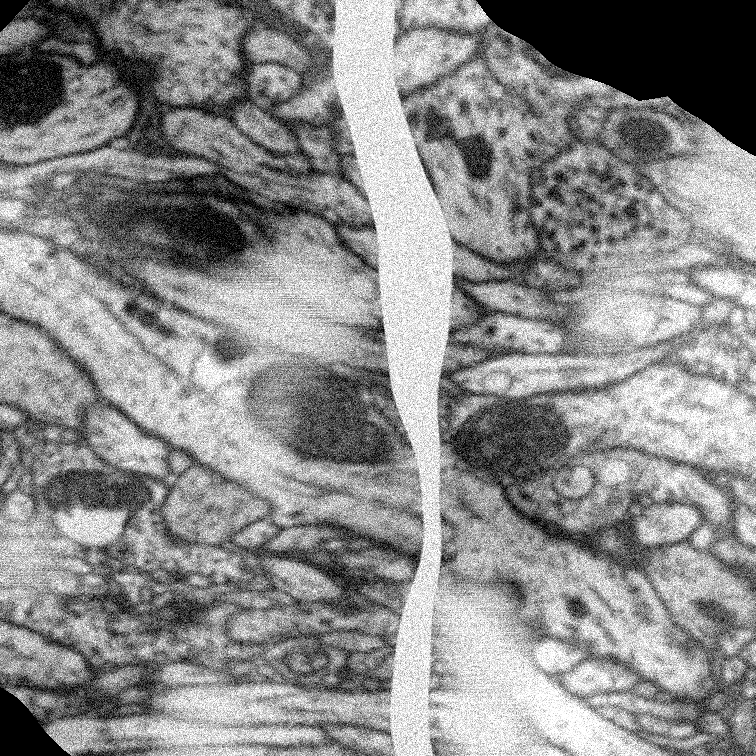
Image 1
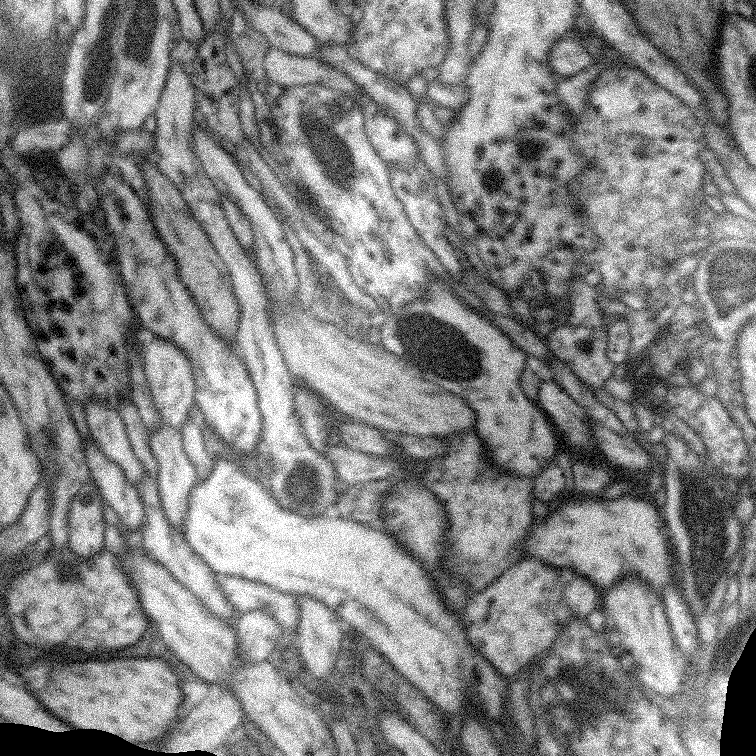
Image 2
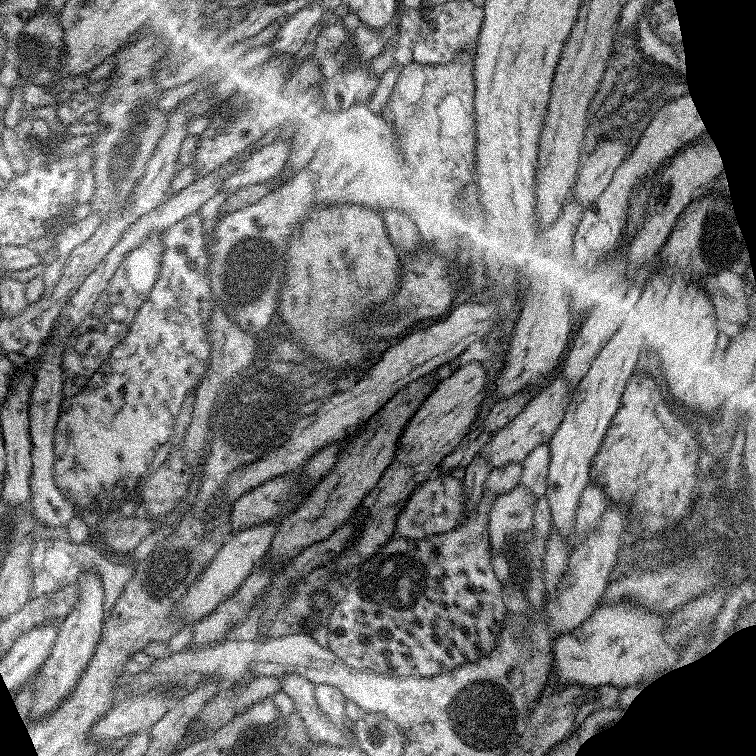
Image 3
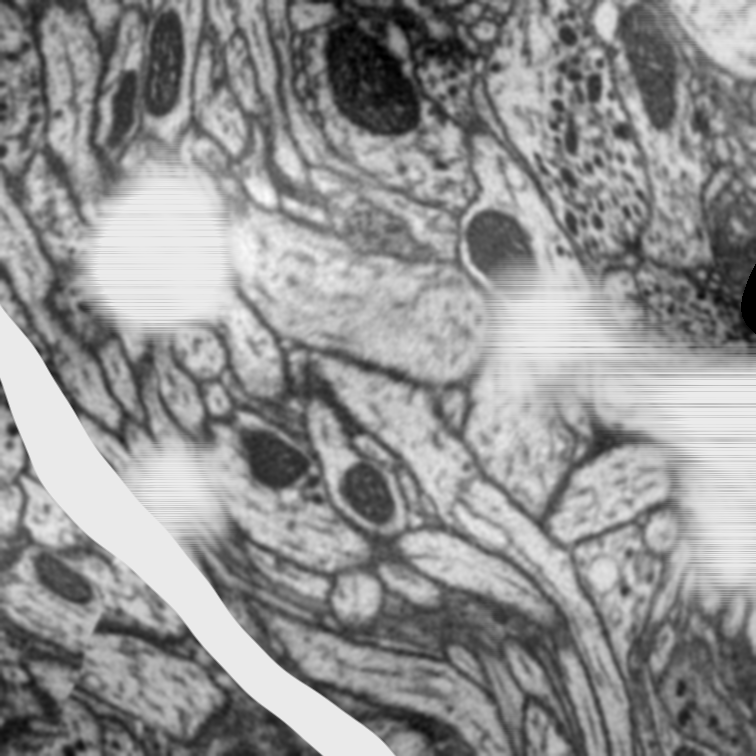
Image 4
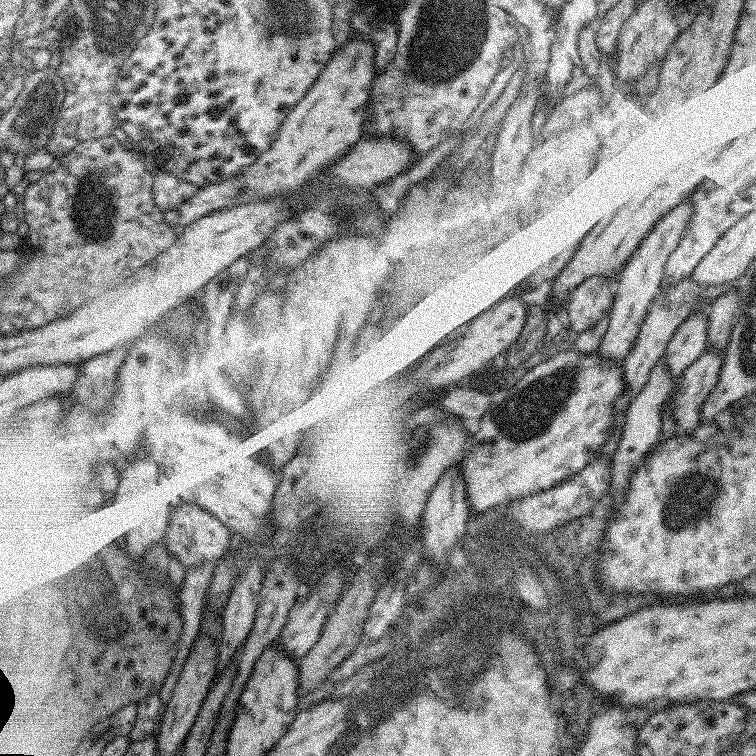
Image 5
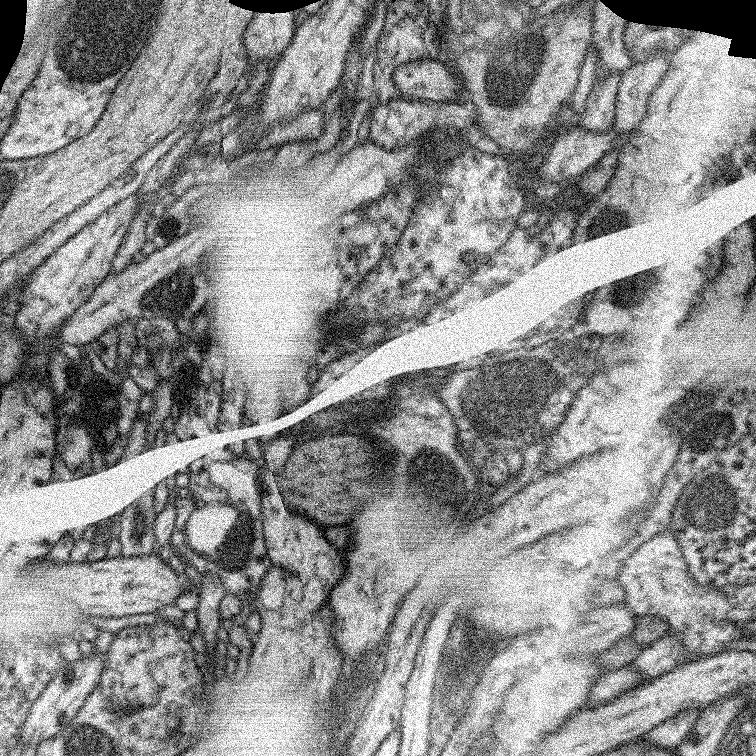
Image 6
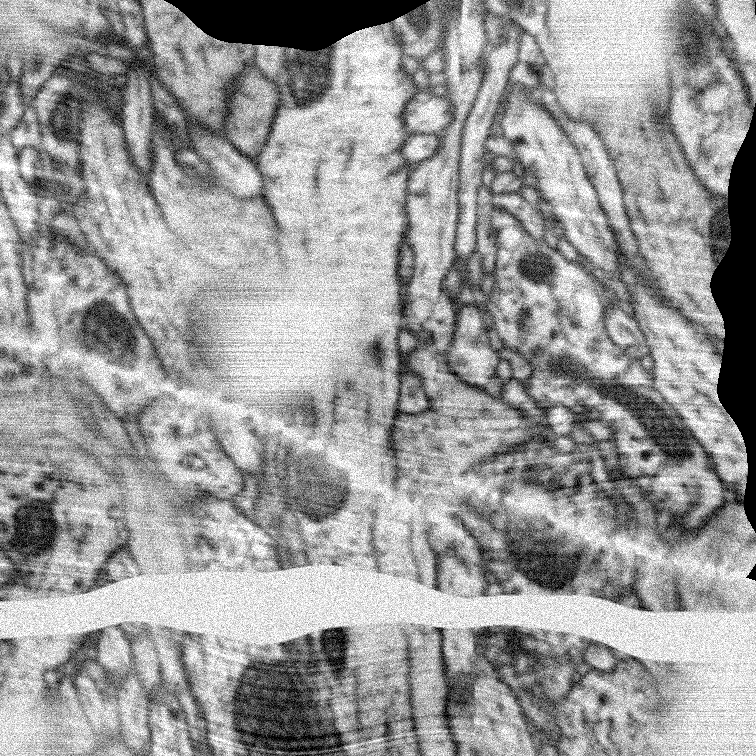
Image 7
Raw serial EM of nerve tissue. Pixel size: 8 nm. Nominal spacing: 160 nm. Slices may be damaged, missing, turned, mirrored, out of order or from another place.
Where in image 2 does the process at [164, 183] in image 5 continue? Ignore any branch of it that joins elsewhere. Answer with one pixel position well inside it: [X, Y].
[581, 347]

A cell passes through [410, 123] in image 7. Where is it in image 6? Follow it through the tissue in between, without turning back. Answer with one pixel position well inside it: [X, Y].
[432, 80]

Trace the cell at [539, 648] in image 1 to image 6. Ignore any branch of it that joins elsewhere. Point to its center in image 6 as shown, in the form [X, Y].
[398, 122]

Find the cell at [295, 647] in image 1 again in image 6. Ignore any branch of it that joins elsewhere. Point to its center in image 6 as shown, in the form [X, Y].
[194, 207]

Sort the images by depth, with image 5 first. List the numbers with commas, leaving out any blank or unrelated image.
5, 4, 2, 3, 6, 1, 7

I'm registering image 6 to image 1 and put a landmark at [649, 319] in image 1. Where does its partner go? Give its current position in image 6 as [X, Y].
[685, 416]

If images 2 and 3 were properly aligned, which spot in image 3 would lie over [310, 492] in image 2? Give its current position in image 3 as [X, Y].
[492, 314]

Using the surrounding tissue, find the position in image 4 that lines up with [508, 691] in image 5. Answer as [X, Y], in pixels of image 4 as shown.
[255, 724]

